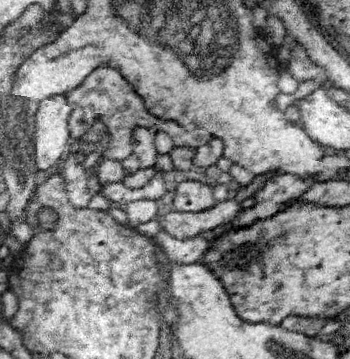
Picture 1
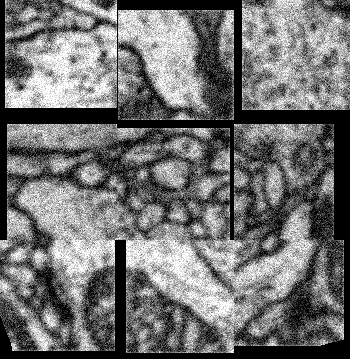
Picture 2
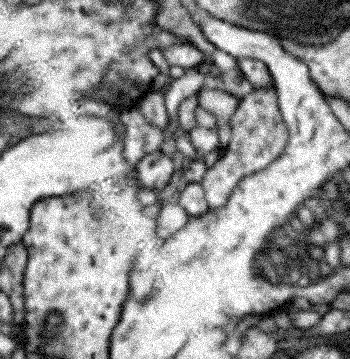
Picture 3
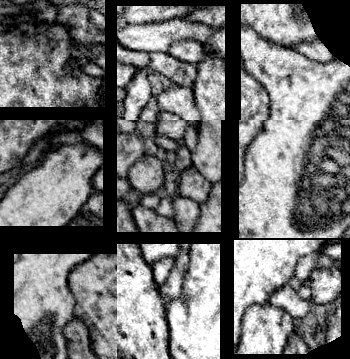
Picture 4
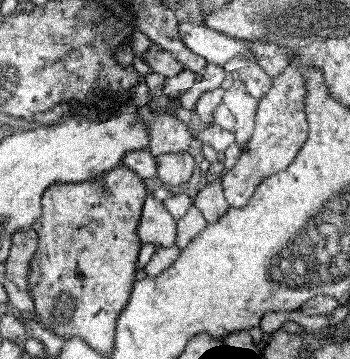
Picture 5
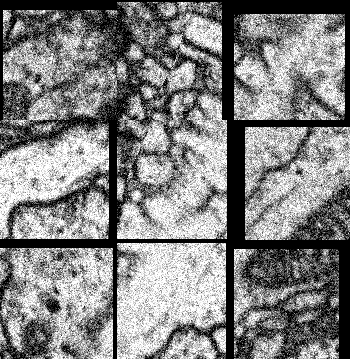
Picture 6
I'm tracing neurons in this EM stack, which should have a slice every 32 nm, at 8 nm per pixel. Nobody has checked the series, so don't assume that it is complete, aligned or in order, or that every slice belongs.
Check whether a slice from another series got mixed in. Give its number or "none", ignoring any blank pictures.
none

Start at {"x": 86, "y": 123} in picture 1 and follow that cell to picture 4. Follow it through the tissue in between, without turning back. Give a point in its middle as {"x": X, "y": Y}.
{"x": 191, "y": 52}

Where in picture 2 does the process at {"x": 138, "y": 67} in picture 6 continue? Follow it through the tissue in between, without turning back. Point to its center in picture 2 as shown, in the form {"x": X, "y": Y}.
{"x": 274, "y": 186}

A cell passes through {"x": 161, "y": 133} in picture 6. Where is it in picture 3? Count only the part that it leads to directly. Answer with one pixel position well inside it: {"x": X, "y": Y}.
{"x": 142, "y": 138}

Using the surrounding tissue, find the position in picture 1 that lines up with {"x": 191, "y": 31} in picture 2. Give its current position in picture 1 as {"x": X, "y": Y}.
{"x": 184, "y": 340}

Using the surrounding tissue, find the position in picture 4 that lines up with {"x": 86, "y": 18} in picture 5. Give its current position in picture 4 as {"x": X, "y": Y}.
{"x": 19, "y": 53}

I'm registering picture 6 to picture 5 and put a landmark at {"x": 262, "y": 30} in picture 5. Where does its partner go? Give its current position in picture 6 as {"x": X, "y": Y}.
{"x": 271, "y": 35}

